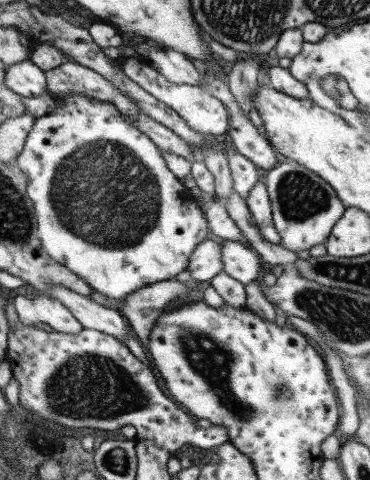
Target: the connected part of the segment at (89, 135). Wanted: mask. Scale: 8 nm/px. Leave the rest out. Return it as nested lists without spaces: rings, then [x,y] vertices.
[[[67,94],[61,98],[60,107],[55,104],[47,114],[36,119],[23,152],[18,157],[19,168],[28,177],[28,193],[35,204],[38,236],[43,242],[44,249],[59,263],[66,265],[67,268],[83,277],[95,291],[116,300],[123,301],[127,296],[134,295],[135,292],[141,291],[149,284],[175,281],[176,275],[187,271],[190,257],[197,251],[198,245],[212,238],[207,215],[201,210],[198,201],[192,198],[189,189],[175,177],[175,173],[171,173],[158,146],[143,133],[143,130],[131,117],[121,113],[114,103],[104,102],[83,94]]]

